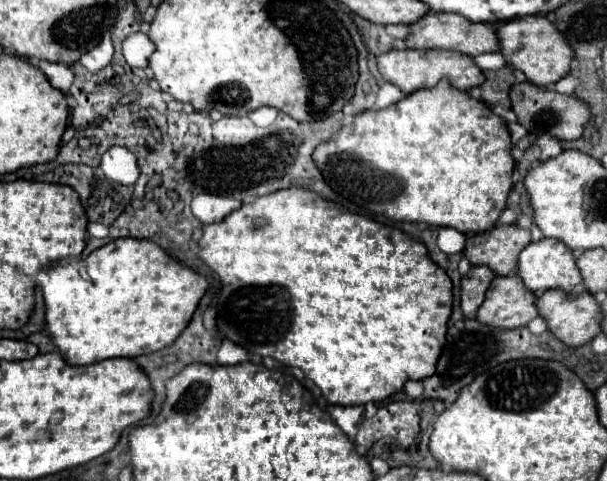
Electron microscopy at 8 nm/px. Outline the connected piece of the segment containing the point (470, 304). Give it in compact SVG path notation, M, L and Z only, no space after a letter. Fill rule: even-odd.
M470 267L460 281L460 309L464 317L474 317L484 301L484 293L490 287L494 273L488 267Z

